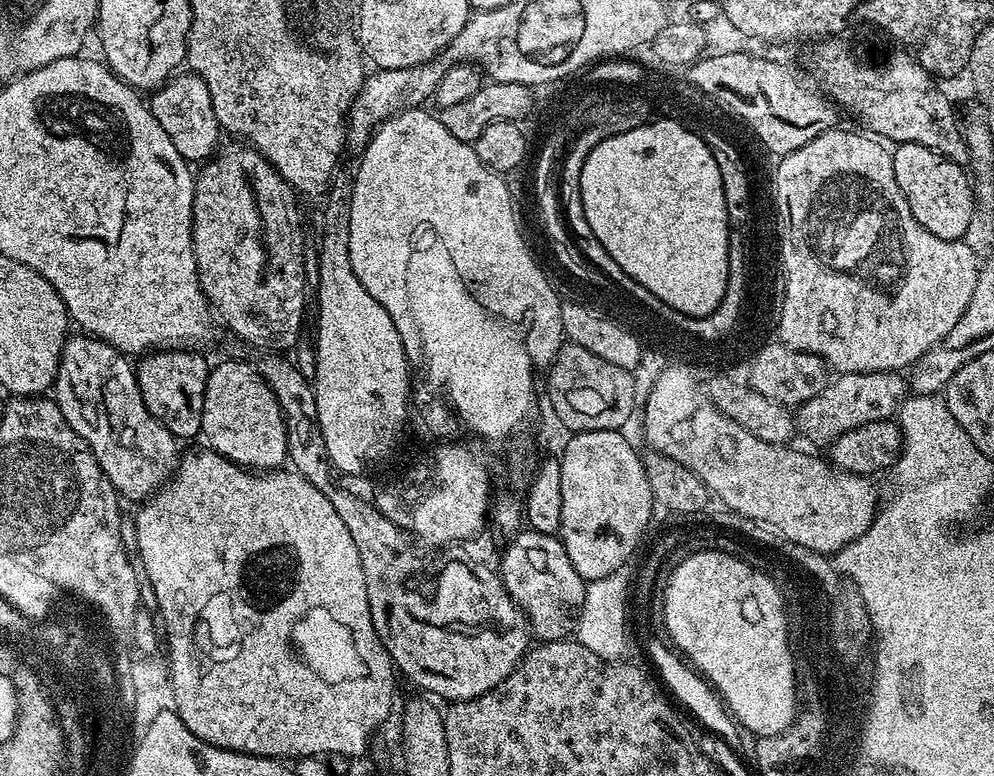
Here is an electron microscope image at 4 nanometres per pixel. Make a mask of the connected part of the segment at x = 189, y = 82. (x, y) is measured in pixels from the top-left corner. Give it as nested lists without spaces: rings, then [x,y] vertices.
[[[195,74],[180,75],[173,75],[153,91],[156,93],[150,99],[150,107],[154,118],[158,118],[158,126],[162,126],[166,134],[170,134],[174,150],[178,150],[178,154],[182,154],[186,161],[204,162],[217,151],[216,143],[222,137],[222,129],[212,109],[210,90],[206,90],[206,82],[202,82],[202,78]]]

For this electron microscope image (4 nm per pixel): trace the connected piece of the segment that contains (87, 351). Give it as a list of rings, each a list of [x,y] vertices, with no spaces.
[[[87,334],[69,335],[64,341],[60,365],[56,371],[54,399],[66,422],[88,443],[88,449],[94,454],[98,466],[125,501],[143,502],[157,492],[161,484],[172,479],[178,463],[177,437],[172,436],[170,430],[166,430],[166,426],[162,426],[162,422],[158,422],[158,418],[150,414],[150,410],[146,410],[146,402],[142,402],[142,390],[136,381],[133,361],[107,340],[97,340]]]

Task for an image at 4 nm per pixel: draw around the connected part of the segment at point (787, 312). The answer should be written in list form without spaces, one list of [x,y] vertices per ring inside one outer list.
[[[837,126],[829,132],[823,132],[818,138],[806,142],[806,146],[779,157],[777,164],[780,165],[774,168],[774,173],[779,177],[780,224],[783,231],[784,258],[787,261],[789,278],[788,300],[784,308],[783,344],[799,352],[814,354],[836,374],[908,370],[922,358],[922,354],[926,354],[926,350],[930,350],[935,344],[941,344],[950,334],[950,330],[954,330],[954,322],[958,322],[958,318],[962,318],[962,314],[970,302],[970,294],[974,294],[976,289],[978,255],[973,245],[964,244],[961,240],[938,238],[917,222],[914,214],[910,214],[910,206],[894,178],[892,152],[889,149],[884,149],[885,145],[879,139],[873,138],[863,131],[855,131],[847,132],[843,126]]]

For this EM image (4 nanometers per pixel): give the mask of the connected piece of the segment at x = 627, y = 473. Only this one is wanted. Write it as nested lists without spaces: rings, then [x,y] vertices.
[[[598,430],[597,432],[577,432],[569,435],[567,438],[568,445],[564,448],[564,453],[558,456],[561,468],[561,488],[562,488],[562,518],[561,528],[559,530],[559,537],[564,542],[564,549],[566,554],[570,554],[570,562],[574,562],[574,570],[578,570],[580,577],[584,579],[585,576],[602,576],[606,572],[615,568],[616,564],[620,564],[624,557],[631,552],[632,546],[636,543],[636,537],[640,535],[640,529],[644,527],[644,522],[648,517],[649,510],[649,484],[645,484],[645,474],[641,472],[641,467],[644,464],[641,453],[638,454],[632,449],[630,441],[624,437],[623,431],[617,430],[614,432],[607,432],[606,430]]]

